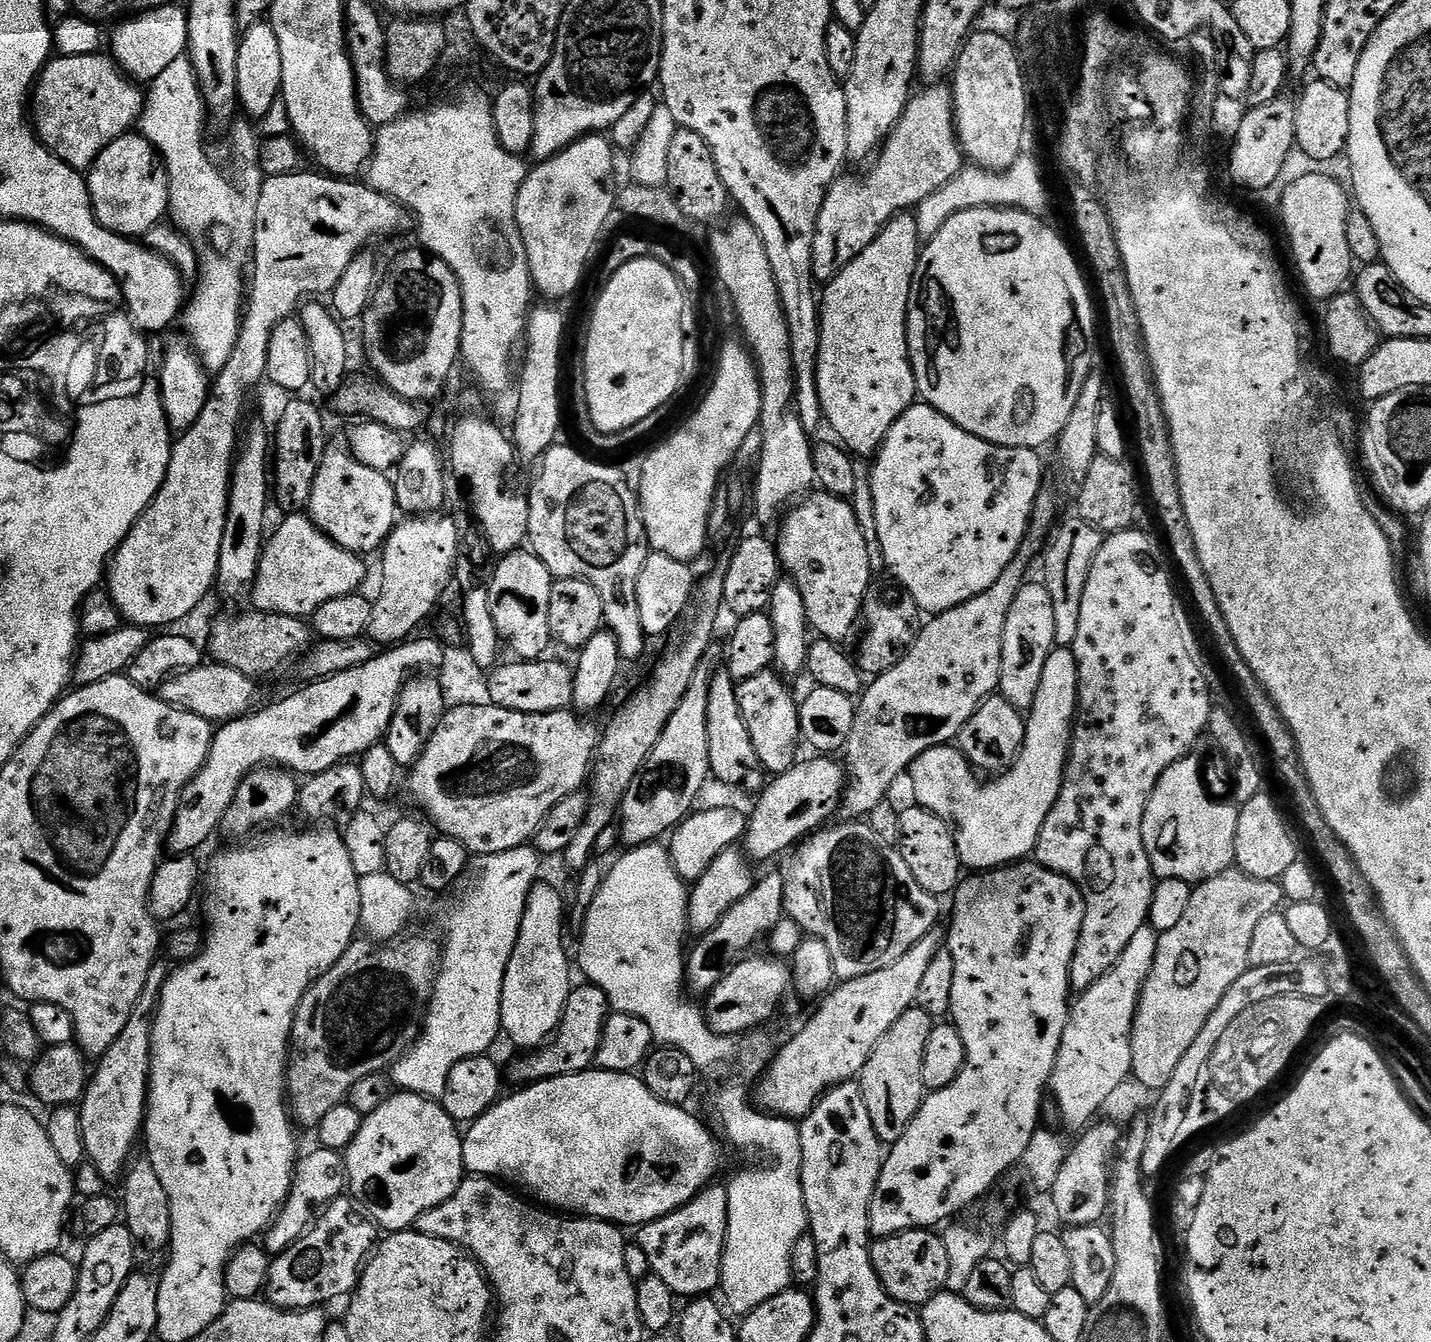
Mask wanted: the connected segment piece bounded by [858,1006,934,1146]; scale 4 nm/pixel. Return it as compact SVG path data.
M915 1006L907 1008L902 1018L898 1018L898 1022L894 1022L894 1026L890 1026L890 1030L882 1034L878 1046L874 1046L874 1054L870 1054L866 1066L860 1071L858 1083L866 1102L866 1110L870 1110L870 1122L874 1122L874 1130L885 1145L895 1144L898 1138L902 1138L902 1134L906 1134L906 1126L910 1126L914 1114L918 1114L926 1095L922 1082L922 1053L926 1050L926 1041L930 1038L933 1023L933 1017L928 1016L926 1010Z

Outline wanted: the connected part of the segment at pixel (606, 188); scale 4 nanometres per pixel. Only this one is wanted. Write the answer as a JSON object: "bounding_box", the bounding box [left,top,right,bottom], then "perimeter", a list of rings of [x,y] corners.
{"bounding_box":[516,134,617,302],"perimeter":[[[604,134],[583,136],[581,140],[563,148],[556,156],[541,160],[529,171],[528,177],[518,190],[516,203],[516,221],[526,246],[526,258],[532,275],[532,286],[537,293],[545,296],[545,301],[560,302],[580,284],[584,271],[588,268],[588,259],[592,256],[592,247],[600,236],[600,231],[608,224],[608,215],[613,215],[616,207],[617,189],[612,188],[612,152],[613,145]]]}

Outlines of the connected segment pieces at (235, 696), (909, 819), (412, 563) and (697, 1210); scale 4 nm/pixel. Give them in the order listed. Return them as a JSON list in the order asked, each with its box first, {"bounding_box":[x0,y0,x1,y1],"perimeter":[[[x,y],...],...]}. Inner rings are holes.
[{"bounding_box":[158,662,257,722],"perimeter":[[[204,662],[194,670],[178,672],[171,676],[165,684],[160,685],[158,695],[162,702],[186,710],[190,714],[198,714],[206,721],[227,722],[237,720],[239,716],[246,716],[257,707],[256,684],[257,681],[253,677],[230,666]]]},{"bounding_box":[898,806,962,898],"perimeter":[[[919,806],[911,807],[905,807],[900,813],[898,851],[902,854],[906,866],[910,866],[914,882],[918,882],[922,890],[937,898],[951,897],[962,879],[962,865],[958,858],[958,846],[954,842],[952,828],[930,810]]]},{"bounding_box":[366,515,460,646],"perimeter":[[[444,515],[407,517],[397,523],[385,540],[380,552],[380,590],[373,601],[370,626],[366,633],[374,644],[394,646],[407,641],[420,622],[429,616],[448,582],[451,583],[460,556],[460,540],[455,522]]]},{"bounding_box":[634,1182,728,1298],"perimeter":[[[713,1182],[690,1202],[635,1229],[634,1242],[649,1256],[651,1275],[672,1291],[673,1297],[704,1298],[720,1288],[724,1243],[728,1233],[728,1189]]]}]

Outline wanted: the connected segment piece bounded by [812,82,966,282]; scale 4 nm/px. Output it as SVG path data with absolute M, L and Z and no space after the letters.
M936 82L925 92L917 91L904 107L902 118L892 127L892 133L877 151L872 164L872 176L859 180L841 175L828 188L814 230L812 274L817 281L832 280L895 216L915 209L934 190L942 190L960 169L965 167L964 149L956 137L956 113L952 106L952 90L947 83Z

